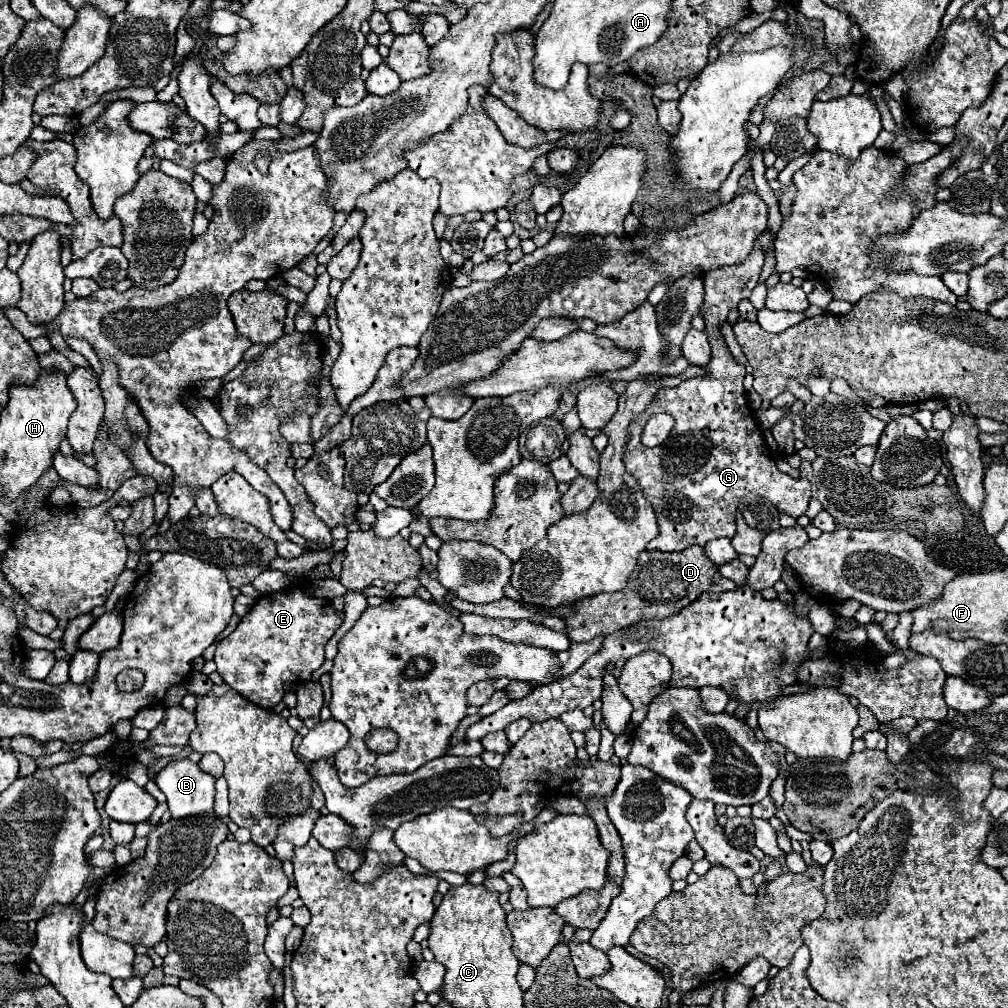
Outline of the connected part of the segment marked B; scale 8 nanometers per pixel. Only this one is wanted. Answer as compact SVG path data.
M172 759L156 773L156 785L168 797L168 809L174 819L212 811L214 777L204 773L190 759Z

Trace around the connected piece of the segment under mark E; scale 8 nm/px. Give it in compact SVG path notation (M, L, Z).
M299 583L290 585L286 591L280 591L280 593L262 595L256 599L254 607L242 617L238 627L218 643L218 649L214 655L218 673L240 695L244 695L246 699L250 699L260 707L272 709L276 703L282 701L286 683L310 681L312 673L324 663L324 645L342 625L342 621L344 621L344 615L336 611L328 599L306 595L305 588L301 588Z

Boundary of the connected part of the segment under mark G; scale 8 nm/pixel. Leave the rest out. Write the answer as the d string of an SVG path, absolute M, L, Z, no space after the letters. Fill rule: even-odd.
M754 245L746 265L732 265L708 271L704 277L706 299L700 315L706 319L706 333L714 349L712 361L706 367L708 375L682 381L678 387L664 387L658 391L654 403L630 427L630 441L624 453L624 465L642 487L644 497L654 505L658 517L658 537L648 543L648 549L682 551L690 545L706 545L712 539L732 539L736 531L736 509L744 493L754 491L772 505L792 517L800 517L808 509L810 481L792 479L778 471L770 451L764 445L762 431L748 407L744 395L746 369L734 361L720 333L720 323L738 301L748 299L758 283L764 265L764 253ZM654 413L668 413L674 417L672 443L660 447L644 447L640 433L644 423Z

